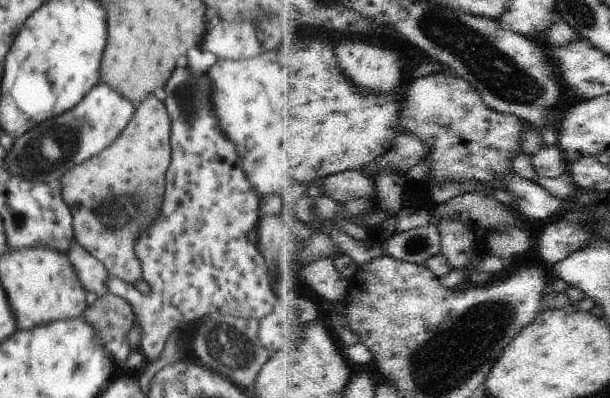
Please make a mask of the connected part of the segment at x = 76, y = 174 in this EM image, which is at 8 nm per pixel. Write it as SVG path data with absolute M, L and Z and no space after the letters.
M149 95L109 147L73 166L58 181L63 201L73 217L76 243L101 261L109 274L133 287L142 279L135 243L151 221L157 219L163 205L165 173L171 161L169 133L171 121L165 105L155 95Z

